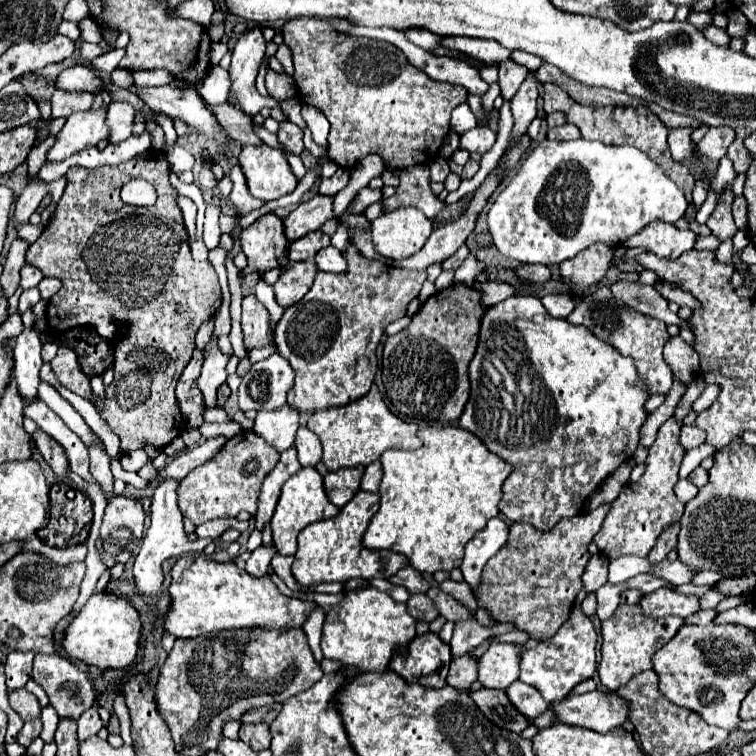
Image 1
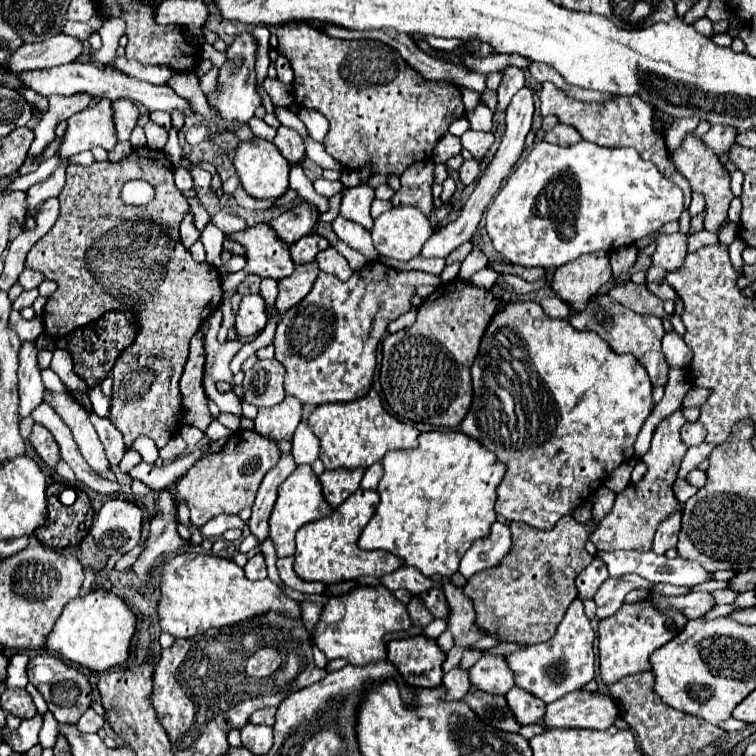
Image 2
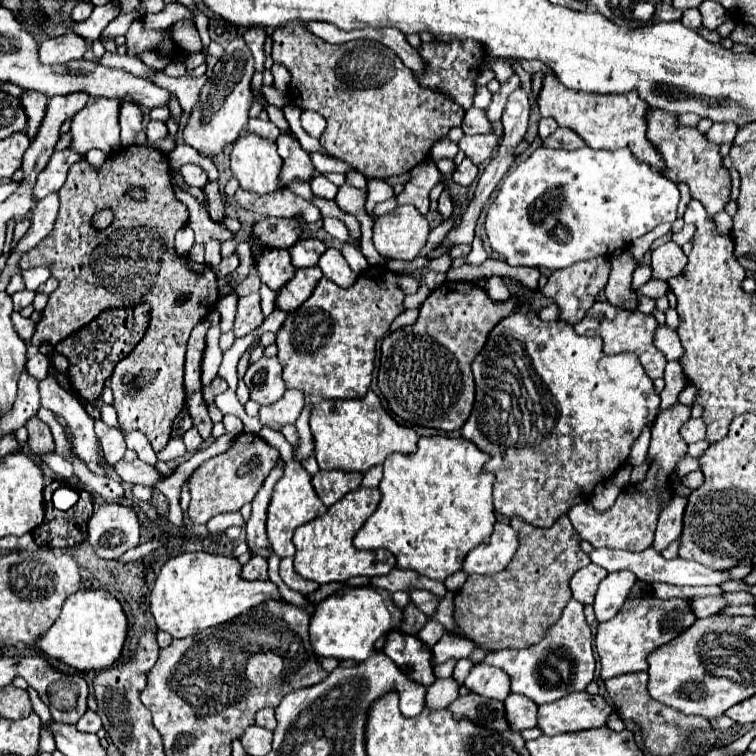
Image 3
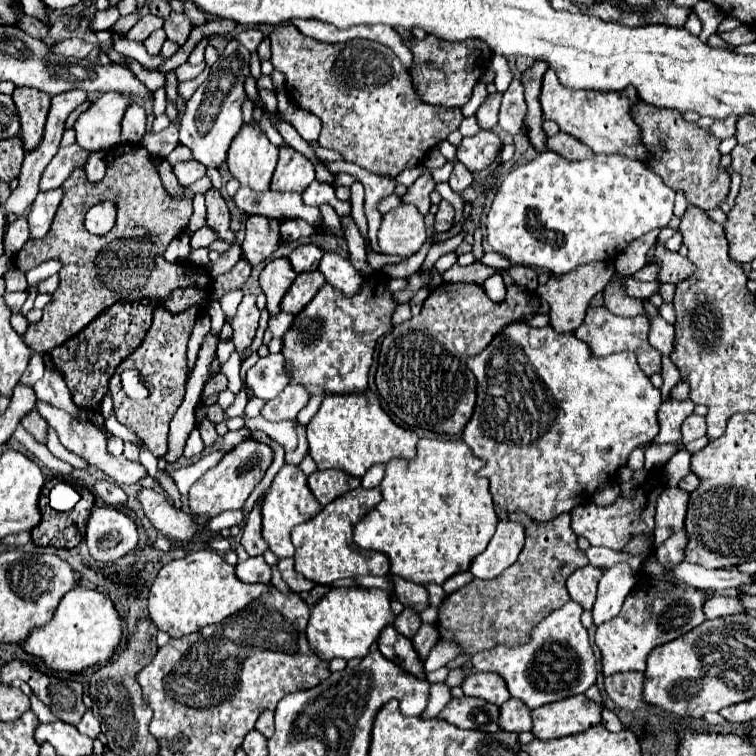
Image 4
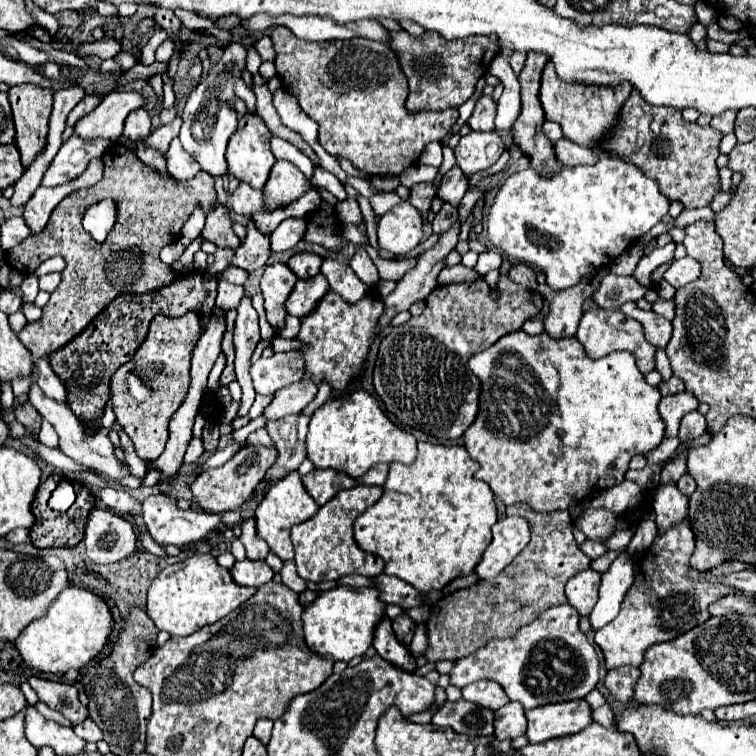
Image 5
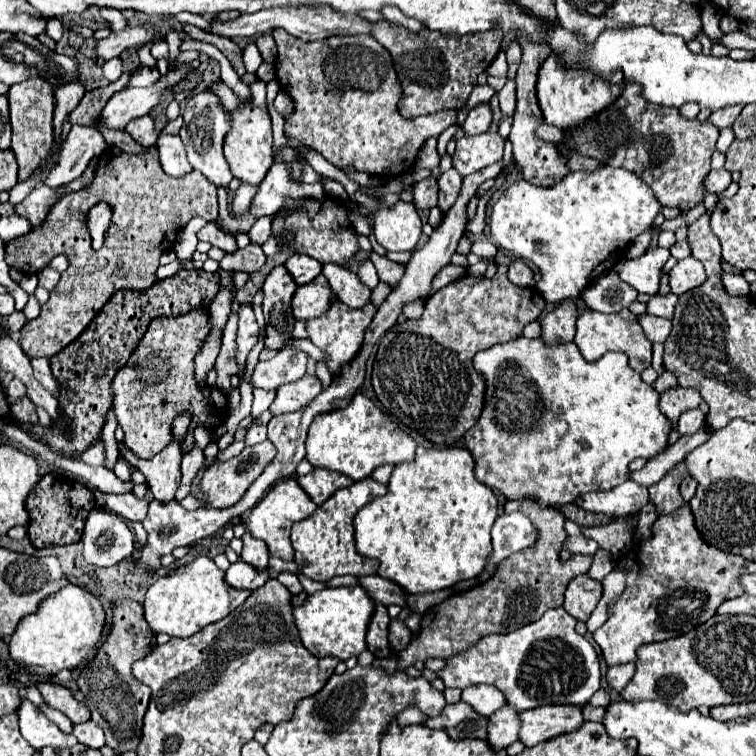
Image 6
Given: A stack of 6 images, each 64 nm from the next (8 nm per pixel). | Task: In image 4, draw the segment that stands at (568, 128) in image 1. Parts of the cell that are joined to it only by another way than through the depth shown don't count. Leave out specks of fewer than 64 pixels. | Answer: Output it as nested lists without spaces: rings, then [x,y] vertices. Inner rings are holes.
[[[558,132],[556,136],[548,138],[546,146],[548,146],[548,150],[556,150],[556,152],[564,154],[566,158],[586,158],[588,154],[592,154],[592,150],[588,150],[588,146],[584,146],[580,140],[572,138],[566,132]]]

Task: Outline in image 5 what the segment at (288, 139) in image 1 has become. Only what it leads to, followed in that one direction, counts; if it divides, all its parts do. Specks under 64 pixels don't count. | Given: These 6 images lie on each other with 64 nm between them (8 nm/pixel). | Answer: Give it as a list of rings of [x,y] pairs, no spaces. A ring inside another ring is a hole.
[[[278,160],[272,168],[272,174],[263,188],[267,208],[278,208],[298,200],[306,190],[312,188],[312,182],[288,160]]]

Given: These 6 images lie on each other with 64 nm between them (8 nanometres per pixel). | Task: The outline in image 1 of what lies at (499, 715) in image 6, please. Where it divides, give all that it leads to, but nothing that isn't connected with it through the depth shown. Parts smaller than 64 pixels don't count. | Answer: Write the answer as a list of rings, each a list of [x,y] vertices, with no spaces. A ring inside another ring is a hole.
[[[516,680],[512,686],[508,686],[506,694],[508,694],[510,702],[530,720],[540,716],[548,708],[548,702],[544,702],[542,694],[534,686],[528,686],[520,680]]]

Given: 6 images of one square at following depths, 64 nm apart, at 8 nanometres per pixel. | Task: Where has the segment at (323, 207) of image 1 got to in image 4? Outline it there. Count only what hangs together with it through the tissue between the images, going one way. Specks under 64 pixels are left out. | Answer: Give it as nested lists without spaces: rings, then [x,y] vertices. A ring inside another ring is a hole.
[[[250,216],[246,222],[246,238],[242,244],[244,256],[250,260],[252,266],[268,260],[278,248],[284,246],[280,234],[280,220],[264,218],[264,216]]]

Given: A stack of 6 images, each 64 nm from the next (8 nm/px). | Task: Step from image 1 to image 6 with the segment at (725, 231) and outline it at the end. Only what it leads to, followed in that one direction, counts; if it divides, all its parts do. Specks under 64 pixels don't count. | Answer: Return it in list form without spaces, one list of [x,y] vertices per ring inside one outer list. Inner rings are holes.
[[[626,82],[624,94],[608,110],[604,110],[604,114],[600,114],[600,118],[596,118],[596,122],[590,122],[588,126],[584,126],[584,130],[574,130],[574,132],[566,134],[566,146],[576,146],[576,150],[580,150],[582,154],[598,158],[600,162],[604,162],[608,166],[624,166],[624,168],[640,174],[640,178],[644,178],[644,182],[648,182],[652,186],[652,190],[654,190],[656,198],[660,198],[662,206],[678,206],[680,210],[690,210],[690,208],[702,204],[708,194],[704,188],[704,180],[710,172],[710,158],[716,150],[718,136],[720,134],[718,134],[716,126],[712,126],[710,122],[686,120],[680,116],[678,108],[652,106],[650,102],[644,102],[644,106],[642,106],[640,86],[636,86],[634,82]],[[642,118],[648,120],[648,126],[638,124]]]

